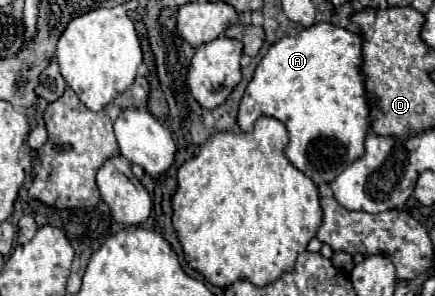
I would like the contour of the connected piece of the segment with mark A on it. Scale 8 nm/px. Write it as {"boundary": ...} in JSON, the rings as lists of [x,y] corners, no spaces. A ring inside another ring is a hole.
{"boundary":[[[326,22],[314,24],[314,26],[298,32],[296,36],[284,36],[284,38],[280,38],[278,42],[274,42],[270,46],[270,50],[266,52],[266,56],[256,66],[256,72],[254,72],[254,76],[252,76],[252,80],[250,80],[246,92],[244,92],[242,100],[240,100],[240,106],[238,106],[238,126],[240,126],[240,130],[242,132],[252,132],[252,126],[258,120],[258,116],[272,116],[272,118],[280,120],[286,126],[288,136],[290,136],[288,146],[284,148],[284,154],[292,162],[292,166],[298,168],[300,172],[304,172],[318,186],[324,184],[324,182],[332,182],[348,164],[352,164],[354,160],[358,160],[364,154],[364,136],[366,136],[366,132],[370,128],[370,122],[368,122],[368,114],[370,112],[368,112],[368,106],[366,106],[366,100],[364,100],[364,86],[362,86],[364,78],[360,74],[360,62],[362,62],[362,38],[358,34],[354,34],[354,32],[348,32],[344,28],[338,28],[338,26],[332,26],[332,24],[326,24]]]}

